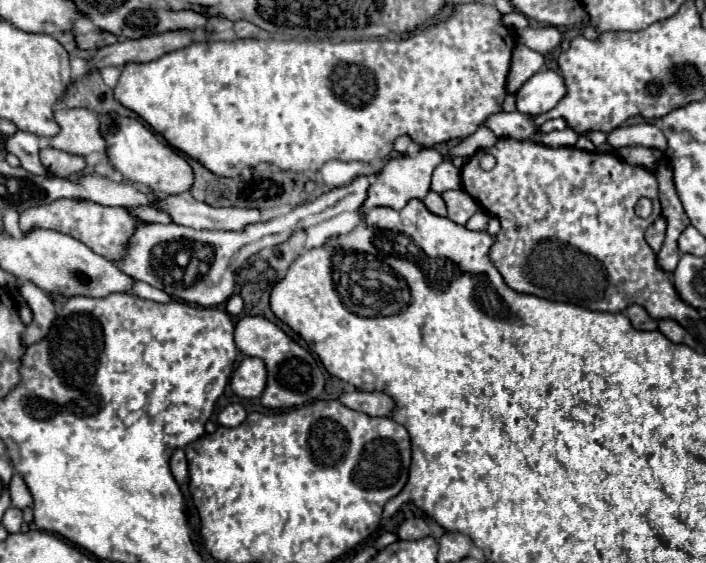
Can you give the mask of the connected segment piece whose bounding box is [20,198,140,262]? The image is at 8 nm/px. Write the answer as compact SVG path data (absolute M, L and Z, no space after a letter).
M56 200L52 204L44 204L44 206L36 206L36 208L28 208L24 212L20 212L20 230L24 234L38 230L38 228L50 228L56 232L64 232L70 234L72 238L84 242L88 248L92 248L96 254L116 262L120 260L120 256L124 256L124 244L128 244L128 236L132 236L132 232L136 232L136 224L140 224L140 218L132 216L126 208L108 208L108 206L100 206L96 202L90 200Z

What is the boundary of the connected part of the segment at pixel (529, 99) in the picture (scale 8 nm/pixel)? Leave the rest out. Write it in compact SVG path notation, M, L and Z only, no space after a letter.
M540 70L516 92L516 110L522 114L542 114L552 110L566 94L564 80L554 70Z

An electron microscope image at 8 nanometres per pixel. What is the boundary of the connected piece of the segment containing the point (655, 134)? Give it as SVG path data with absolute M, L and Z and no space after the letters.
M636 124L636 126L622 126L608 134L608 144L614 150L620 148L634 148L634 146L646 146L646 148L658 148L664 152L666 138L654 124Z

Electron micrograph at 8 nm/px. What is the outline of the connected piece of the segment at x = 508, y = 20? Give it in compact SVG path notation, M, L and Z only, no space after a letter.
M510 12L510 14L502 14L502 24L514 30L522 30L528 26L528 18L520 12Z

